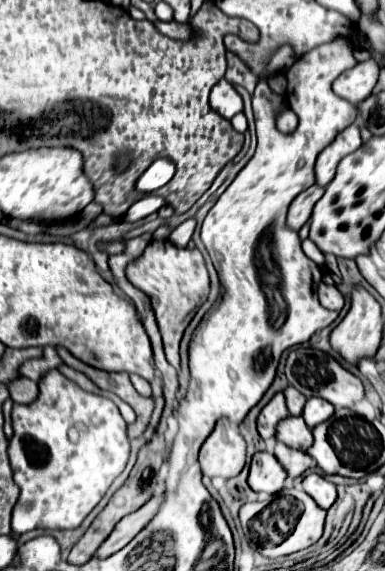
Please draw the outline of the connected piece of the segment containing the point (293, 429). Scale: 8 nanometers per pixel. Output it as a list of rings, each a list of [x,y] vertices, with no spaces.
[[[288,417],[282,423],[278,423],[276,439],[298,451],[308,451],[308,447],[314,443],[312,431],[300,417]]]

